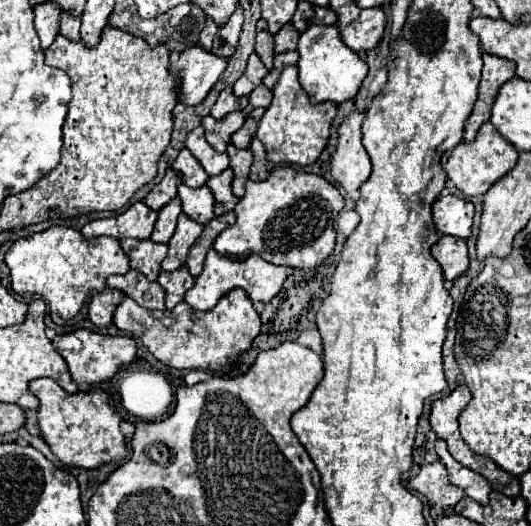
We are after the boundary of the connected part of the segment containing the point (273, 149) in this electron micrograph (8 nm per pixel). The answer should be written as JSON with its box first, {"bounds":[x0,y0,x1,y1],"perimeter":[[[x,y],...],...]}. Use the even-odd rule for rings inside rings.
{"bounds":[258,66,336,164],"perimeter":[[[286,66],[282,70],[280,80],[274,86],[274,100],[266,108],[260,124],[258,124],[258,140],[266,146],[268,160],[274,164],[314,164],[330,138],[330,126],[336,116],[336,104],[322,102],[310,104],[308,94],[302,90],[298,82],[298,68]]]}

